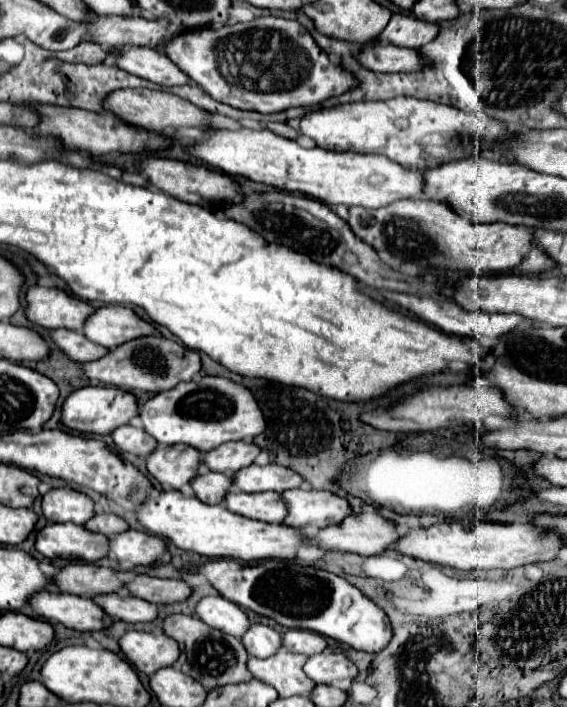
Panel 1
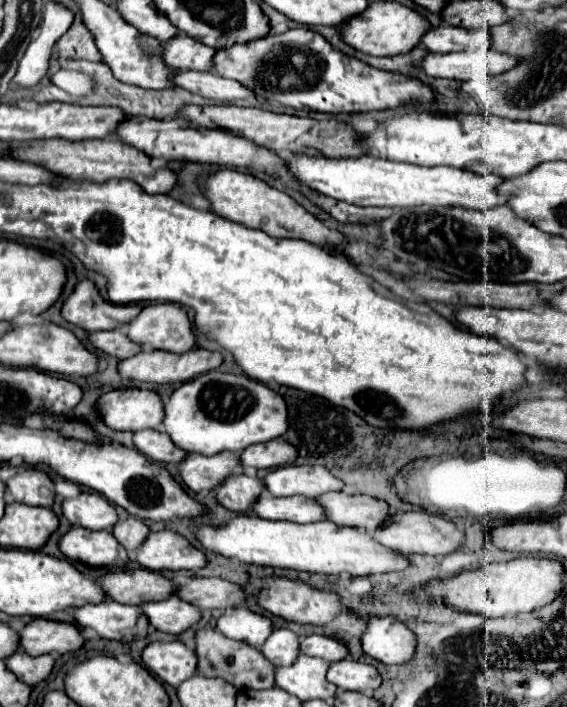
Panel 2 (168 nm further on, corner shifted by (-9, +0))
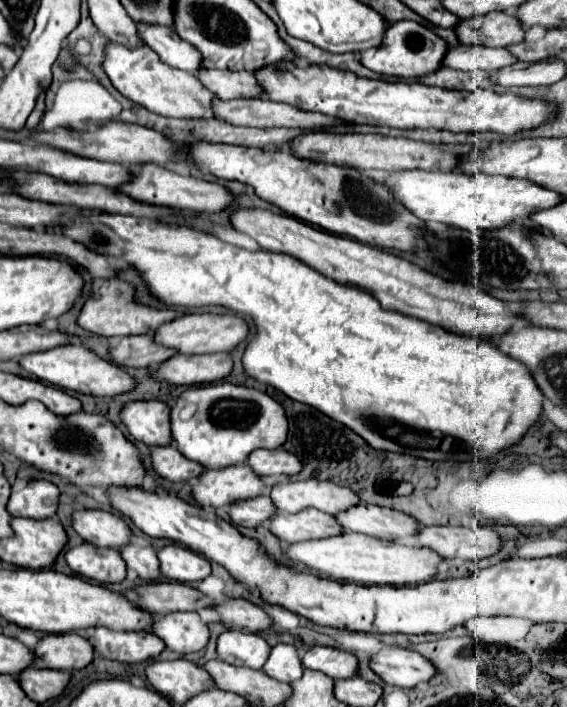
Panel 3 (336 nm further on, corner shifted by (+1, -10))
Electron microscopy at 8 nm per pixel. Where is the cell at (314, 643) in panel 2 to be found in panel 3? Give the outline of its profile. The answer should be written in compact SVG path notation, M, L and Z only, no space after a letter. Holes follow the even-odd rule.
M314 646L302 656L304 668L324 672L326 676L340 680L340 678L350 678L356 674L356 656L350 652L342 652L336 648L324 648L324 646Z

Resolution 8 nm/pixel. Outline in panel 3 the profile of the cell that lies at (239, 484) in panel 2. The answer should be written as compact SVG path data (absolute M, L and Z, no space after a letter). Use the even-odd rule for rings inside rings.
M268 496L238 500L228 506L230 522L234 526L244 526L244 528L256 528L258 524L268 522L274 512L276 512L276 508Z

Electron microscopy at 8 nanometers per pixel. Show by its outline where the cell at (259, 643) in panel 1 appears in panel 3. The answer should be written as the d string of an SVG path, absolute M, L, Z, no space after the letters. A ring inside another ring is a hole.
M276 644L270 650L270 656L262 666L262 670L280 682L294 682L302 676L302 662L294 646Z

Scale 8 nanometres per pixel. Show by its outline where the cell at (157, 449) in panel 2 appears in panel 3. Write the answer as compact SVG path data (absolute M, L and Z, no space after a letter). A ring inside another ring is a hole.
M152 446L150 462L158 476L166 480L192 480L202 474L202 466L184 458L174 446Z

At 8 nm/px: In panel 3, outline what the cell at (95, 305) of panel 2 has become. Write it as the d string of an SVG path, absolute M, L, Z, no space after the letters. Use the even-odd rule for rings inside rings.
M92 278L92 296L84 302L80 314L78 314L78 326L104 338L120 338L120 336L136 336L136 334L148 334L156 330L160 324L174 320L178 314L174 310L156 310L142 304L136 304L132 300L132 288L116 278L104 280L104 278Z

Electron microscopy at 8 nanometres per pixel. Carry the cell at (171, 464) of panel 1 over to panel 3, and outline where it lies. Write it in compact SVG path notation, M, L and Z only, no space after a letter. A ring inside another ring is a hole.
M248 464L204 470L192 484L192 496L202 508L222 508L236 500L258 496L262 490L262 480Z

